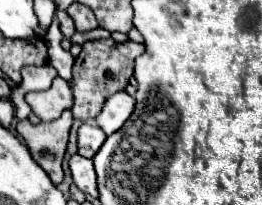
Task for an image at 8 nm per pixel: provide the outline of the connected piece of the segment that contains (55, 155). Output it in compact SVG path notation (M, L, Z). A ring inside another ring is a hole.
M65 110L59 120L31 124L29 120L21 120L17 124L17 132L23 136L27 148L31 150L33 160L49 174L53 184L61 184L63 180L63 156L69 142L69 130L73 124L73 114Z

